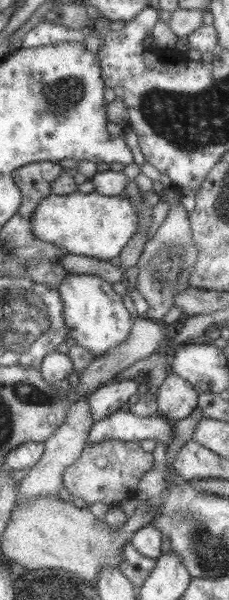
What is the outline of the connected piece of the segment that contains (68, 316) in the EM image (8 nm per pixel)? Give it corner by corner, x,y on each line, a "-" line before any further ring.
69,272
61,279
56,289
63,302
62,318
67,337
74,340
75,345
87,348
95,357
121,345
129,337
133,319
129,318
122,298
104,279
93,274

